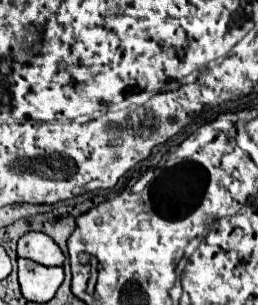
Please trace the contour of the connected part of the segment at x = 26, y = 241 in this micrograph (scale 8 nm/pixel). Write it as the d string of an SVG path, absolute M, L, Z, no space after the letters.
M26 232L18 240L18 256L44 266L62 266L66 256L46 232Z

